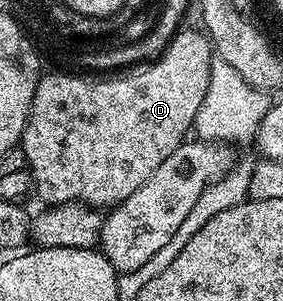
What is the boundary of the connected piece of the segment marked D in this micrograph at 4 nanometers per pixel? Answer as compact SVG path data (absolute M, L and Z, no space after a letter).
M179 28L162 54L154 61L140 62L138 65L133 65L122 72L112 73L104 81L88 82L76 77L49 78L46 74L43 74L35 89L29 120L25 124L25 132L21 143L23 155L27 165L31 168L34 193L36 195L39 193L44 198L44 203L52 206L62 206L64 202L81 202L85 206L96 208L104 208L103 206L114 208L129 196L133 196L133 192L137 192L137 188L141 188L141 184L145 184L145 180L149 180L149 176L153 176L153 172L157 172L157 168L161 168L162 162L169 160L169 156L173 156L173 152L177 152L179 145L192 133L197 108L201 108L201 100L205 100L205 92L209 88L212 57L211 39L207 37L202 29L185 30L185 28Z

